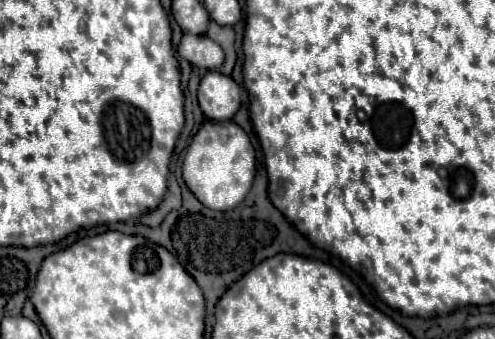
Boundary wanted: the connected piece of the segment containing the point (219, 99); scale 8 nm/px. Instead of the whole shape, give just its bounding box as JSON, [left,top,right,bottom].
[198,72,240,120]

